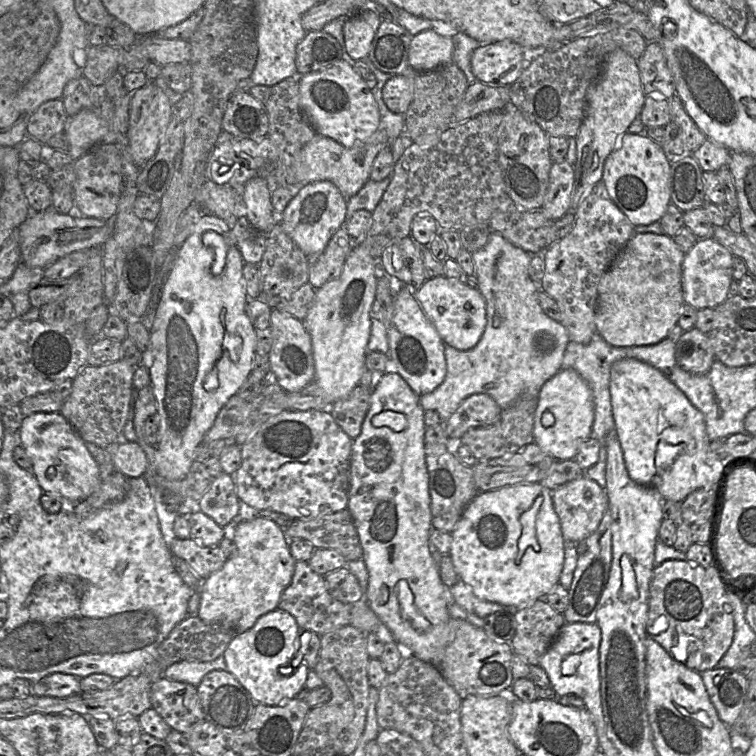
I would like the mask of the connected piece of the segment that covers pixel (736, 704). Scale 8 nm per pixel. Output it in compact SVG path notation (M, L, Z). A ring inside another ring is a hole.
M715 667L701 673L720 720L731 727L740 716L747 696L747 678L736 670Z

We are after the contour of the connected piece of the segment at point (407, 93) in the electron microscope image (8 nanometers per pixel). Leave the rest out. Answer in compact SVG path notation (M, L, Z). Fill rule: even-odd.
M393 75L382 89L382 98L388 109L404 115L414 97L414 82L411 76Z

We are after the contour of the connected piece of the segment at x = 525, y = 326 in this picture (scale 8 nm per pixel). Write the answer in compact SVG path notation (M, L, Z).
M491 232L486 245L483 248L471 253L471 255L474 262L474 276L476 276L478 281L477 289L480 291L486 302L486 326L479 342L470 350L460 351L449 345L444 344L444 356L446 361L445 378L435 390L419 396L420 406L422 407L422 409L424 411L436 411L439 414L441 422L445 422L456 411L462 401L473 394L483 393L489 395L499 405L501 409L512 406L512 404L515 404L518 399L538 398L539 392L544 383L551 379L553 376L555 376L558 371L562 369L564 353L570 341L567 330L564 328L564 326L549 318L543 312L539 305L538 290L540 290L540 288L533 283L529 275L529 265L532 260L532 254L530 252L527 252L522 248L519 248L516 245L512 244L501 234L497 232Z

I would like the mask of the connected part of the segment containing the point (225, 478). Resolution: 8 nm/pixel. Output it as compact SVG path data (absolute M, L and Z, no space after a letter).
M221 473L198 501L199 511L224 528L238 514L239 501L232 475Z

